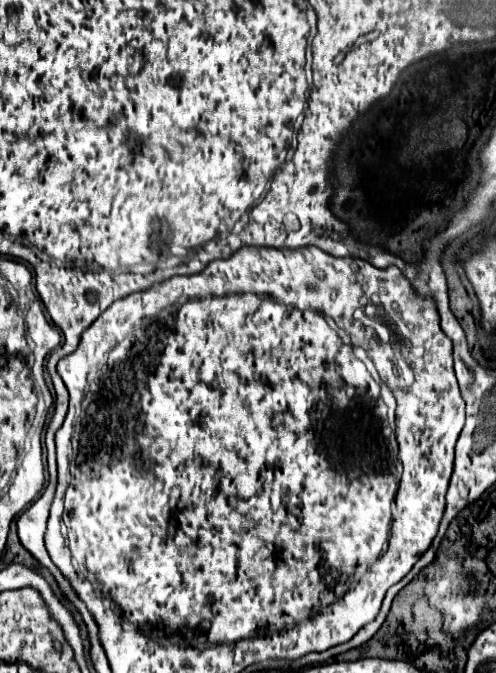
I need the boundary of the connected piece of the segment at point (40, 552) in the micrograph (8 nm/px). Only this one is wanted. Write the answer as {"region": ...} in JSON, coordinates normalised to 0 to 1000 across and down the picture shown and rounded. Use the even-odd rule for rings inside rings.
{"region":[[[101,713],[97,722],[89,725],[85,737],[65,746],[52,761],[40,764],[36,770],[36,799],[44,805],[44,811],[89,841],[105,850],[105,856],[113,859],[125,883],[145,895],[145,880],[137,880],[141,865],[121,853],[121,847],[105,838],[93,811],[89,811],[89,790],[93,790],[93,773],[97,773],[97,761],[101,761],[101,749],[105,749],[105,737],[113,728],[113,713]]]}

